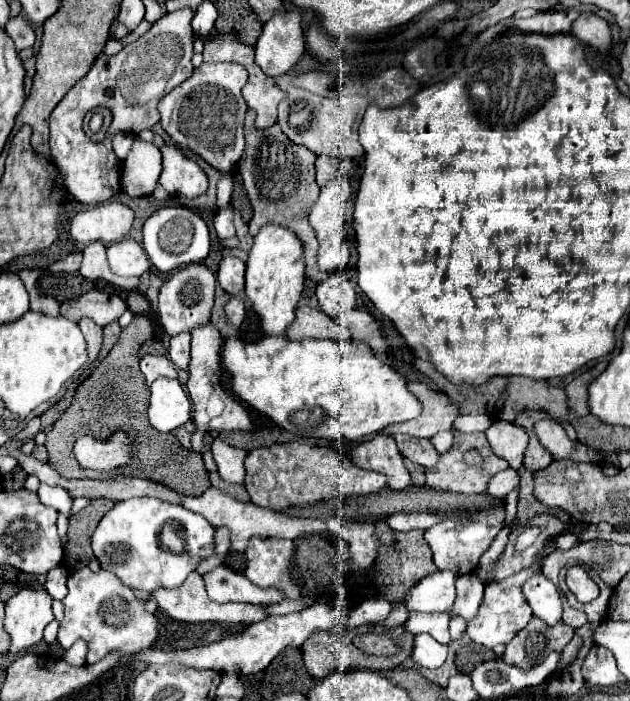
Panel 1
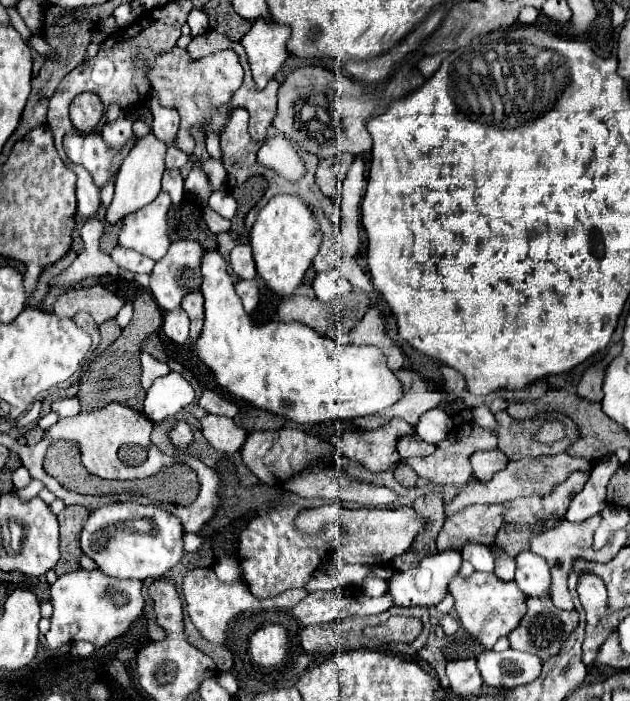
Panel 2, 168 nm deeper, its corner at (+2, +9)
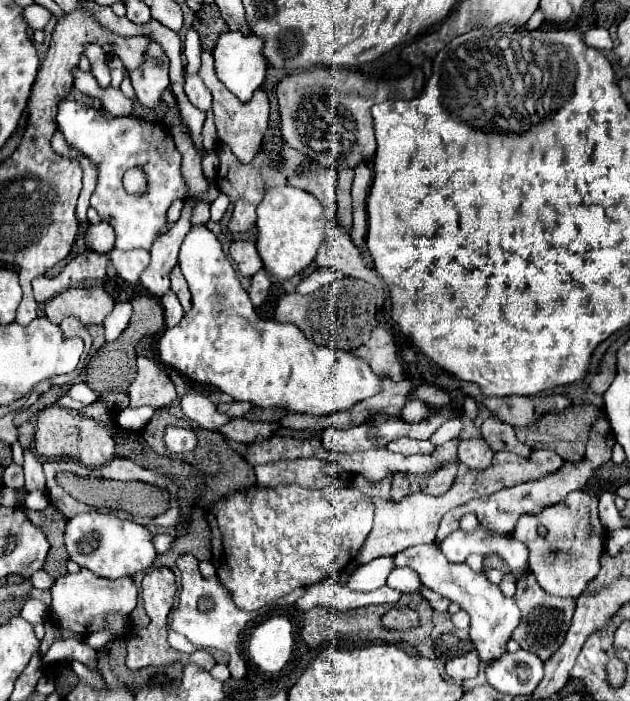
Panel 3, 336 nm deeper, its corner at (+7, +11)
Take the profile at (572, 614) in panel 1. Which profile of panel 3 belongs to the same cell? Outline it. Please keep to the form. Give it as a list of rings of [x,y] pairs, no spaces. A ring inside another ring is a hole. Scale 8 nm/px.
[[[570,492],[564,500],[546,506],[540,514],[522,514],[518,518],[512,534],[526,544],[530,560],[538,560],[538,556],[546,552],[546,548],[562,548],[558,564],[552,564],[552,568],[542,568],[538,564],[538,568],[534,568],[534,576],[546,592],[552,592],[556,596],[578,598],[584,592],[586,584],[598,574],[598,556],[604,552],[606,530],[600,524],[596,506],[598,498],[586,492]],[[540,528],[544,528],[546,534],[540,534]]]

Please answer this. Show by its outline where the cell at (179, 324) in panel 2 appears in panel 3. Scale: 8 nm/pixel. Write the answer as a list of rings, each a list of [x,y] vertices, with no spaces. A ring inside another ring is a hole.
[[[168,290],[162,298],[160,298],[162,306],[164,306],[164,320],[166,320],[166,328],[174,328],[182,316],[184,316],[184,310],[176,298],[176,294],[172,290]]]

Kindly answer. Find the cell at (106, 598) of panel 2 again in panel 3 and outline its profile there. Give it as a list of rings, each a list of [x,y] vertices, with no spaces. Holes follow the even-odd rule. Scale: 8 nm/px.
[[[80,568],[76,574],[64,574],[56,580],[52,586],[52,622],[58,628],[68,628],[80,634],[92,634],[102,628],[104,618],[108,612],[122,612],[128,616],[136,608],[138,590],[132,582],[132,578],[118,578],[118,580],[106,580],[100,576],[94,576],[90,570]]]

